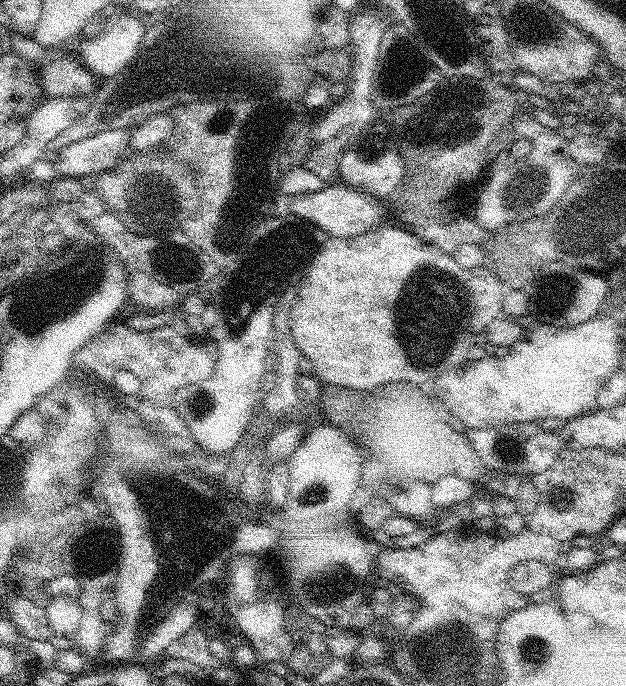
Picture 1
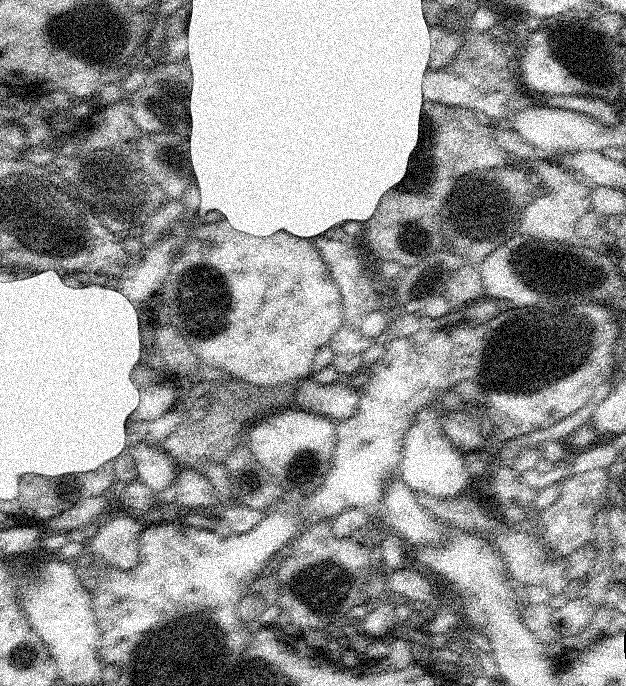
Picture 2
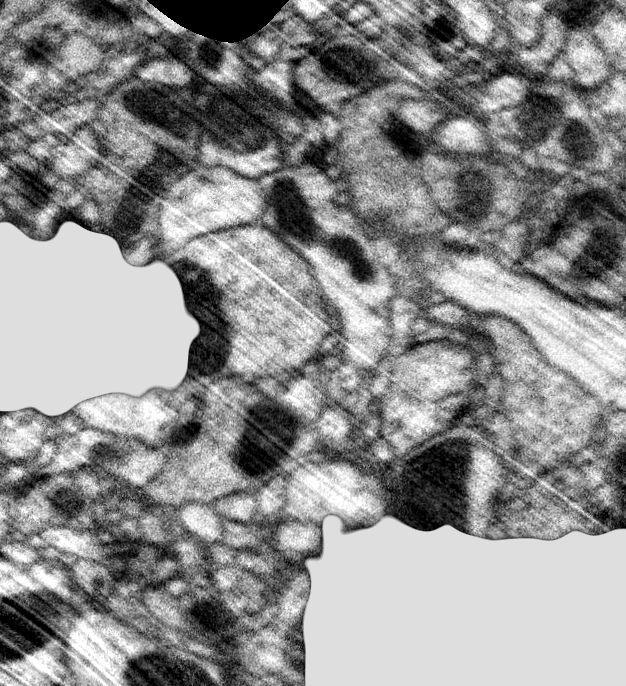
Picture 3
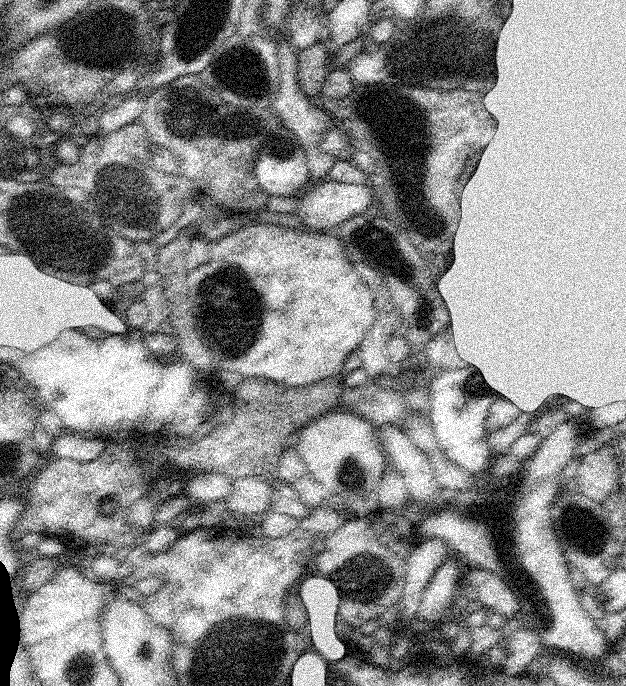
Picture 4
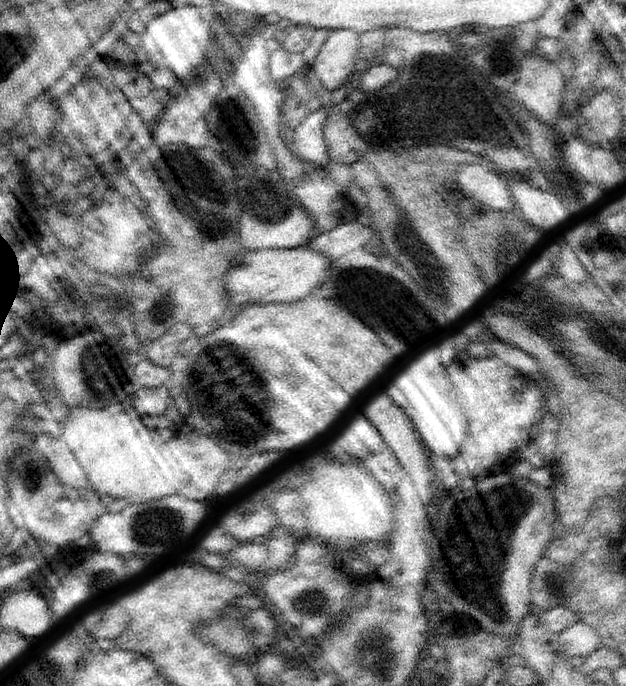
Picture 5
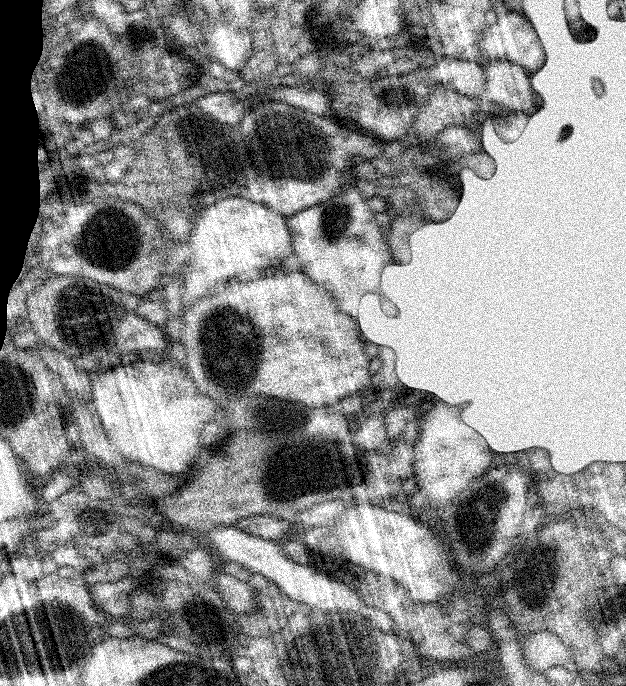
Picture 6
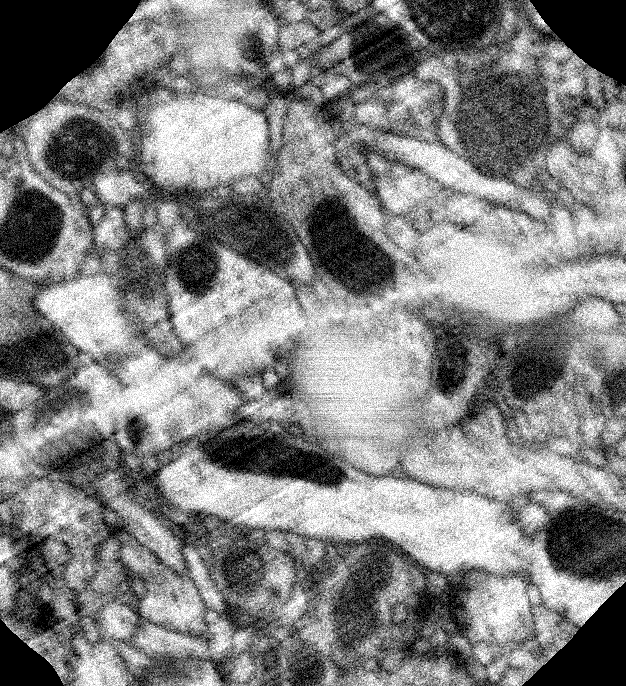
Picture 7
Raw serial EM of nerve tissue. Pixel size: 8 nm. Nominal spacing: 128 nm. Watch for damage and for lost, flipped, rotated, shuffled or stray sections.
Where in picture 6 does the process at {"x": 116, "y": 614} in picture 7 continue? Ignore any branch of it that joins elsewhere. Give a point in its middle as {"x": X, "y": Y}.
{"x": 464, "y": 78}

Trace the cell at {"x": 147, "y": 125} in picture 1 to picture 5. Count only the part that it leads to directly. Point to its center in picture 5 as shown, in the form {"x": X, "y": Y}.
{"x": 489, "y": 187}

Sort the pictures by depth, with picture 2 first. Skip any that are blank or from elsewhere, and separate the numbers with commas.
2, 4, 1, 5, 3, 6, 7

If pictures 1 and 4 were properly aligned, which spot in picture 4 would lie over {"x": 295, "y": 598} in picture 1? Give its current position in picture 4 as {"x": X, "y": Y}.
{"x": 382, "y": 590}

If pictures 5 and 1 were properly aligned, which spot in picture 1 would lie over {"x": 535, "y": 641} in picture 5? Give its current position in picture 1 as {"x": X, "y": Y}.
{"x": 119, "y": 612}

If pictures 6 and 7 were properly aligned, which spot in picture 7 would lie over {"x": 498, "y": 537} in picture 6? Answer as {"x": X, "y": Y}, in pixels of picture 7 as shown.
{"x": 489, "y": 355}

